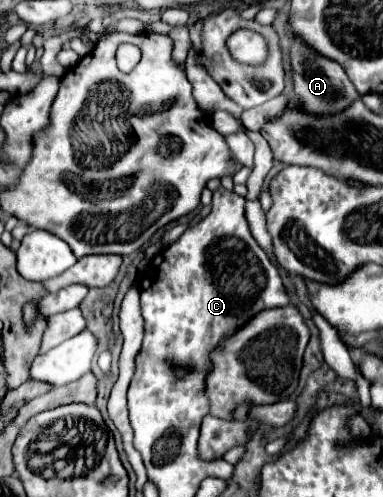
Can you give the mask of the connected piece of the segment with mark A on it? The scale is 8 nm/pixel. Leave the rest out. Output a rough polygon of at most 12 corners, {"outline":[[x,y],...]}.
{"outline":[[292,39],[296,101],[312,113],[358,99],[346,71]]}

